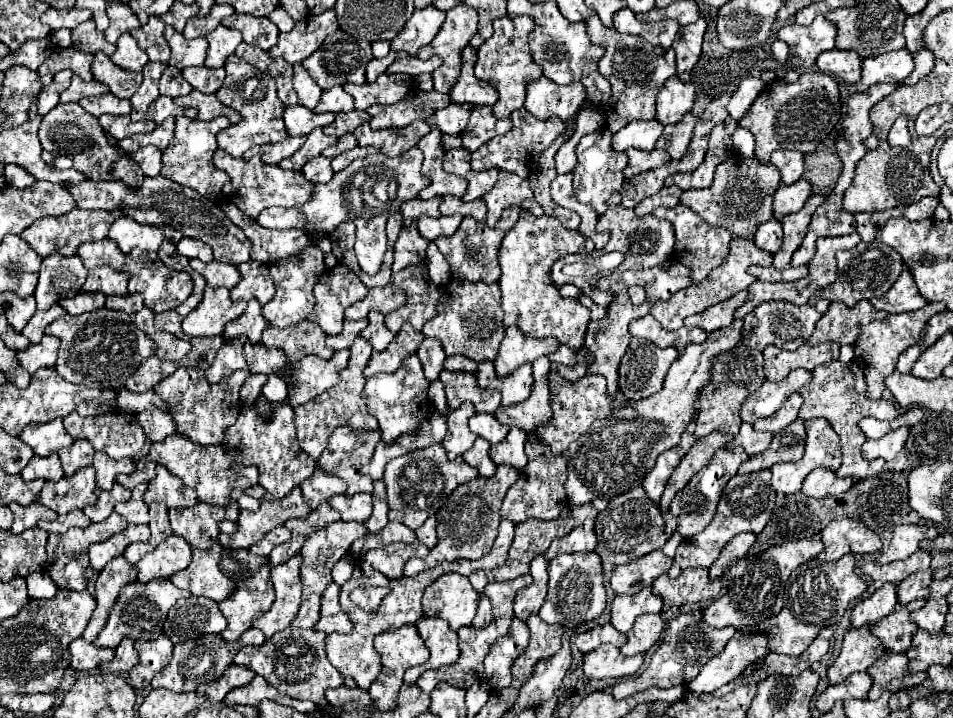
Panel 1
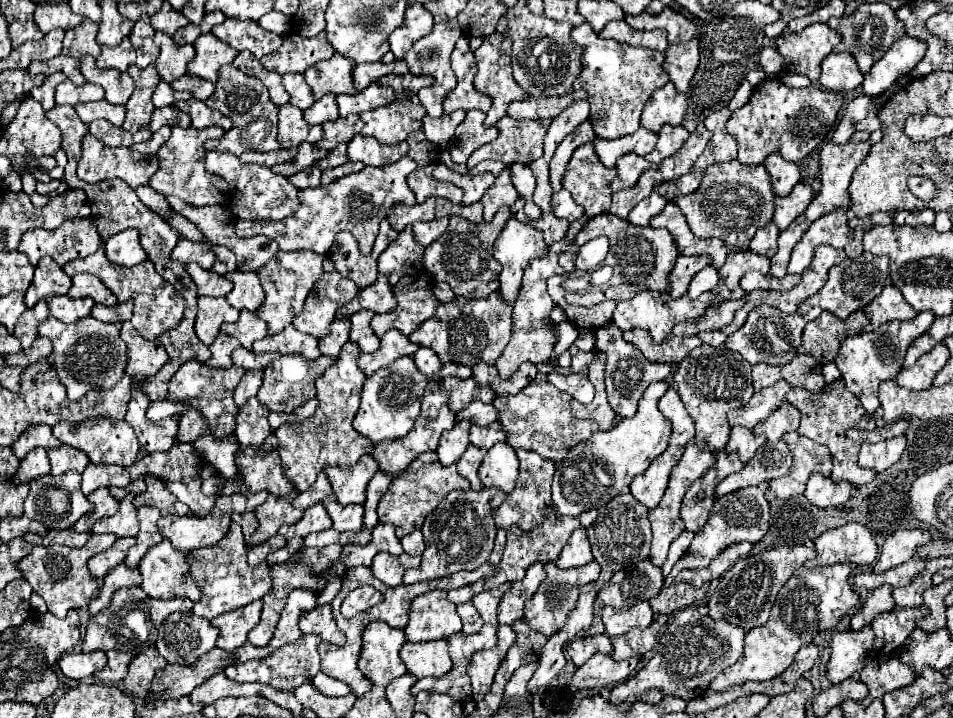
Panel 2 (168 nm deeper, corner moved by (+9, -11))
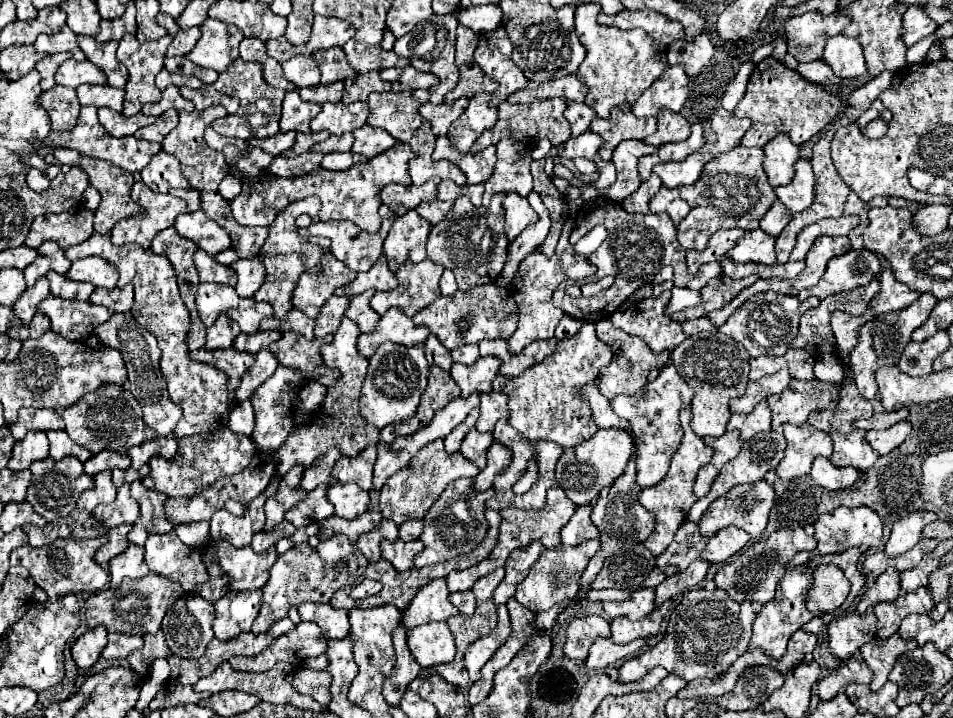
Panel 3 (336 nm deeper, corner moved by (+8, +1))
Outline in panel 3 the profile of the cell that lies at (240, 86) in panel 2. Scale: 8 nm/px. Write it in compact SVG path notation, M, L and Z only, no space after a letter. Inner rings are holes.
M237 58L227 70L219 74L219 78L213 84L219 92L237 96L239 98L239 110L231 116L215 120L211 126L225 136L235 136L235 138L267 138L279 132L279 116L281 116L281 102L285 92L279 88L273 88L265 82L263 78L263 64L259 62L247 62L243 58Z

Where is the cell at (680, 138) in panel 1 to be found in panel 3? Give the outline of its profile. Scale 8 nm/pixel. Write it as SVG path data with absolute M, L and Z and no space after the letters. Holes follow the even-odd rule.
M661 110L657 114L657 122L659 122L657 132L653 136L645 138L645 144L661 146L661 144L667 144L667 142L681 142L681 140L687 140L689 134L691 134L689 122L681 114Z

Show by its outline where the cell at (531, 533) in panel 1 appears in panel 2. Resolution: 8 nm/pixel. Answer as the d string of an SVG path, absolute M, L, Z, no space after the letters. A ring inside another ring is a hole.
M550 512L550 514L546 516L544 524L542 524L540 528L536 528L536 532L530 532L530 534L520 532L520 528L516 528L516 526L508 528L508 532L506 532L506 538L508 538L508 540L506 540L506 548L504 548L504 554L502 554L502 560L500 560L496 572L494 572L492 576L484 578L484 580L474 582L474 584L468 584L468 586L450 590L450 592L448 592L448 598L450 598L452 602L456 602L456 604L464 604L464 602L472 600L472 596L478 594L478 592L496 588L496 586L500 586L500 584L504 584L504 582L518 582L518 580L522 580L526 568L528 568L532 562L536 562L536 560L538 560L538 562L552 562L552 560L556 560L558 554L560 554L560 550L562 550L562 546L568 542L570 534L572 534L576 528L580 528L580 520L578 520L578 518L562 516L562 514L558 514L558 512Z

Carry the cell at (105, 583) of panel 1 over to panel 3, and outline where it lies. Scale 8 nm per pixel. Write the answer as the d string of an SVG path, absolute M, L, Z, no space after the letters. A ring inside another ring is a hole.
M129 544L121 556L115 556L109 562L109 574L111 574L111 588L117 588L123 578L143 578L149 574L149 568L143 560L143 546Z

